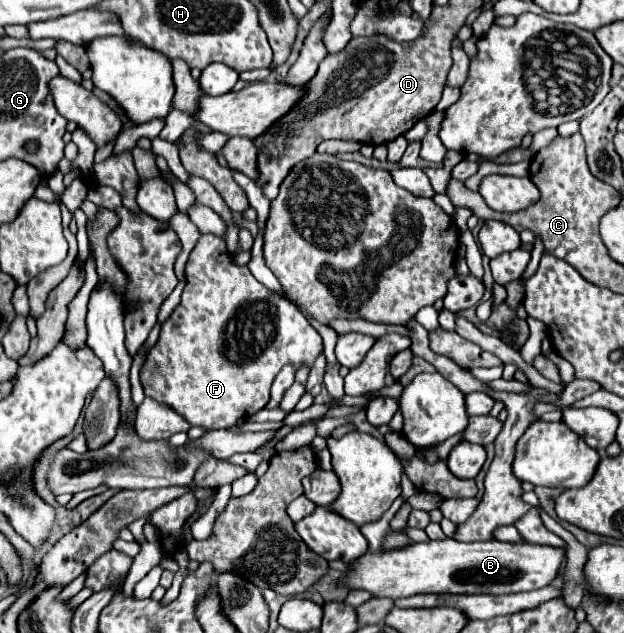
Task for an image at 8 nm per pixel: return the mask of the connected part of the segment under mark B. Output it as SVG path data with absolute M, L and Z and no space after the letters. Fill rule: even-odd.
M453 538L445 540L429 540L421 544L411 544L401 550L379 550L373 554L365 554L355 564L351 564L351 570L347 572L347 578L343 584L357 590L369 590L377 598L407 598L413 594L511 594L511 592L529 592L549 586L557 574L561 564L565 562L565 548L555 546L539 546L539 544L513 544L513 542L457 542Z

